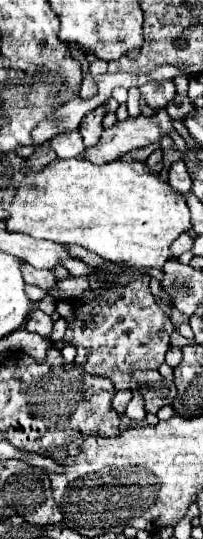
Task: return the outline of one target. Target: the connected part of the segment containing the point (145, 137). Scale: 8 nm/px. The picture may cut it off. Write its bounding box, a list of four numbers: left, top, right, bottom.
[81,110,175,164]

